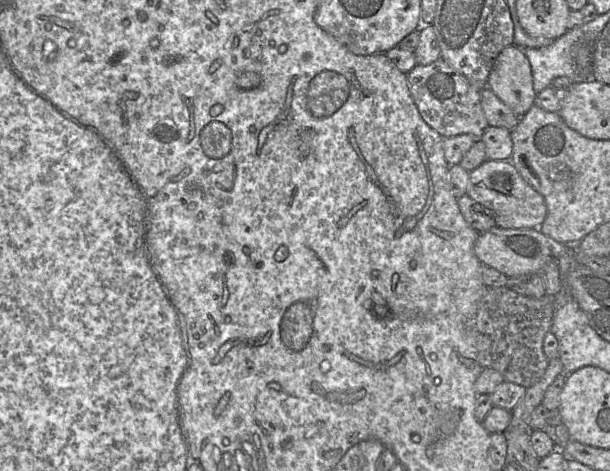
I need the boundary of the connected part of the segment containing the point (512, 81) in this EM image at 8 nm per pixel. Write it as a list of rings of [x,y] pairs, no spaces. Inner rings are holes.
[[[512,44],[499,53],[489,74],[487,87],[517,116],[523,117],[530,110],[535,104],[536,93],[524,49]]]

